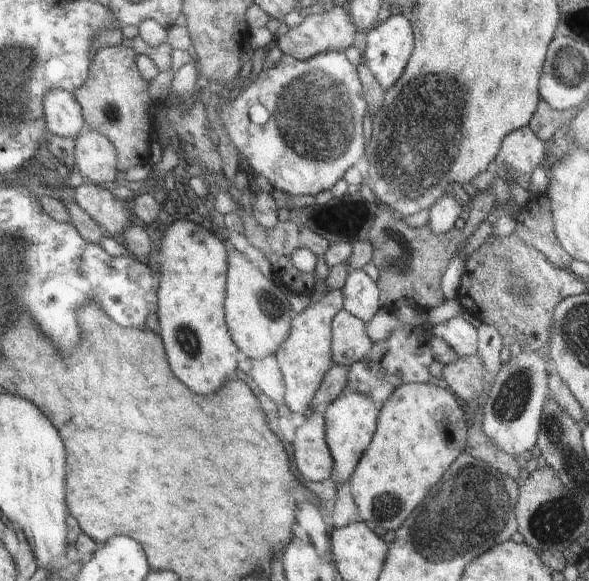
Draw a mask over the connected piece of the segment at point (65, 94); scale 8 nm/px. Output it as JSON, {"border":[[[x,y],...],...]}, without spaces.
{"border":[[[58,88],[50,93],[45,110],[51,136],[78,138],[88,128],[82,104],[70,90]]]}

